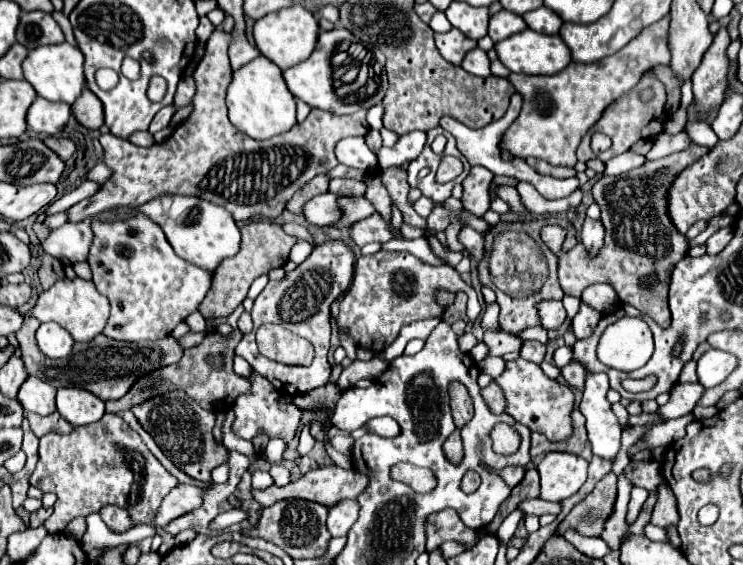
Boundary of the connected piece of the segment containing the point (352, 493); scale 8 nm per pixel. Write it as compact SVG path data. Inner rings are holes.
M332 464L328 468L310 470L300 480L290 482L286 486L268 486L266 490L254 490L252 488L252 496L260 506L270 506L270 504L274 504L278 500L284 500L284 498L302 498L302 500L312 500L312 502L324 504L324 506L334 506L336 502L340 502L344 498L358 498L366 490L366 484L368 484L366 474L362 474L362 472L354 470L354 468L344 470L344 468L338 468L338 466Z

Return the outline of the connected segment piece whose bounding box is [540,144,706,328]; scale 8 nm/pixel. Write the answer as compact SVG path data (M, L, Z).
M690 144L682 152L668 154L660 160L646 162L640 168L634 168L620 176L602 176L592 186L592 196L602 210L602 224L606 228L606 238L600 254L590 260L584 246L574 246L570 252L564 252L562 244L567 231L558 225L547 225L540 230L542 242L558 258L558 278L564 294L578 296L582 290L596 282L612 284L618 298L626 304L632 304L642 314L654 318L660 326L670 326L668 310L668 284L672 274L672 264L678 264L688 252L686 236L678 234L672 220L666 214L666 194L674 176L690 166L694 160L706 154L706 146Z

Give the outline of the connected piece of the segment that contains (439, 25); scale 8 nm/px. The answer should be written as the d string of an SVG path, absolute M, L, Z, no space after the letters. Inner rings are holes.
M434 12L432 20L430 20L430 28L432 28L434 32L448 32L452 26L448 24L448 18L446 18L444 12Z

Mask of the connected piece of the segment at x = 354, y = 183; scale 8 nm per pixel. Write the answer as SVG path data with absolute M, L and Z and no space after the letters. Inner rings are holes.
M334 178L330 180L330 192L336 192L340 196L364 196L366 184L352 178Z

